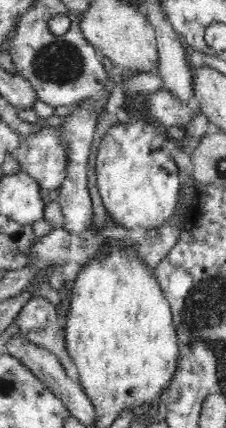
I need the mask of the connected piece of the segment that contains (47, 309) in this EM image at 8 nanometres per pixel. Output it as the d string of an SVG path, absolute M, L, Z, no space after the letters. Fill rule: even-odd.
M45 297L32 298L18 314L17 326L20 333L35 345L47 348L57 357L67 355L66 332L60 325L55 304Z

